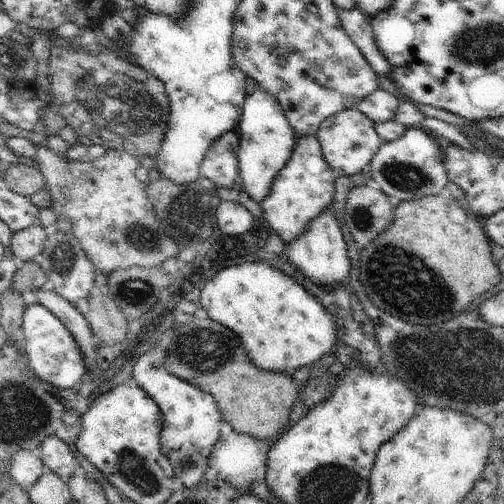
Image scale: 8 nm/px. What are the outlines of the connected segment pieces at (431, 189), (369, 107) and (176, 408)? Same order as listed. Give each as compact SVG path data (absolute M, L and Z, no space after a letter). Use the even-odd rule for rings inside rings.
M406 127L404 136L384 142L374 155L369 176L389 197L412 201L428 195L439 195L449 180L444 168L443 142L427 129Z
M378 88L372 94L366 96L364 100L357 103L355 107L375 123L383 123L394 121L400 103L401 100L392 93Z
M158 343L146 354L138 357L133 366L132 383L137 384L162 411L162 433L160 434L160 452L172 464L174 478L181 480L184 488L200 484L206 474L206 466L212 447L220 438L220 424L223 420L216 399L202 389L172 376L164 368L166 351Z

